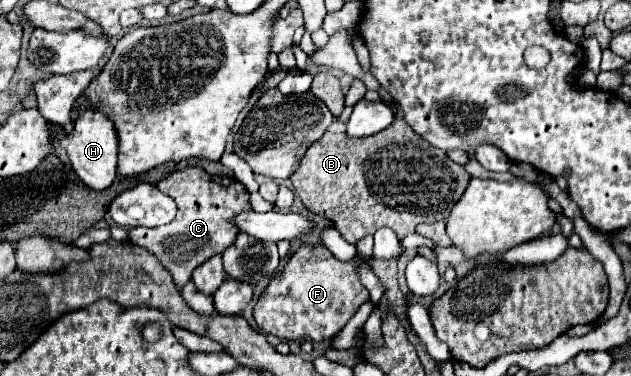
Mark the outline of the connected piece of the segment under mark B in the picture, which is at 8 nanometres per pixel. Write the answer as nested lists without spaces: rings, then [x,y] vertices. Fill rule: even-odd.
[[[401,116],[383,132],[361,140],[347,140],[345,124],[335,120],[325,136],[307,148],[297,172],[291,176],[293,190],[303,206],[333,222],[351,244],[383,226],[405,238],[421,222],[447,220],[469,180],[471,176],[463,166],[449,160],[443,150],[427,144]]]

